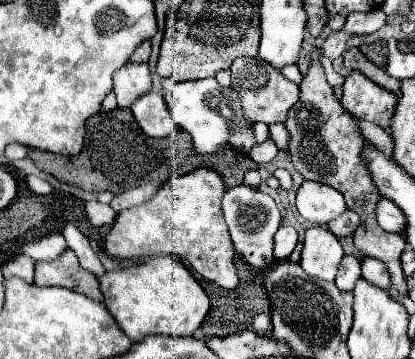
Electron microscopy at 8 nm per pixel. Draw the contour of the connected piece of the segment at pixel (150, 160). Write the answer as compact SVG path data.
M114 109L110 113L100 111L98 115L90 117L86 123L84 147L78 155L66 157L66 155L40 151L40 149L30 149L28 157L40 171L54 175L62 183L70 183L84 191L110 189L114 193L120 193L122 189L134 187L150 179L170 179L176 175L186 175L198 167L210 167L218 171L226 187L236 187L242 183L242 177L248 169L258 169L258 165L248 155L242 155L236 149L228 149L228 151L224 149L218 155L196 155L192 151L190 135L180 129L172 137L150 139L148 135L140 131L132 111L124 111L124 109Z

